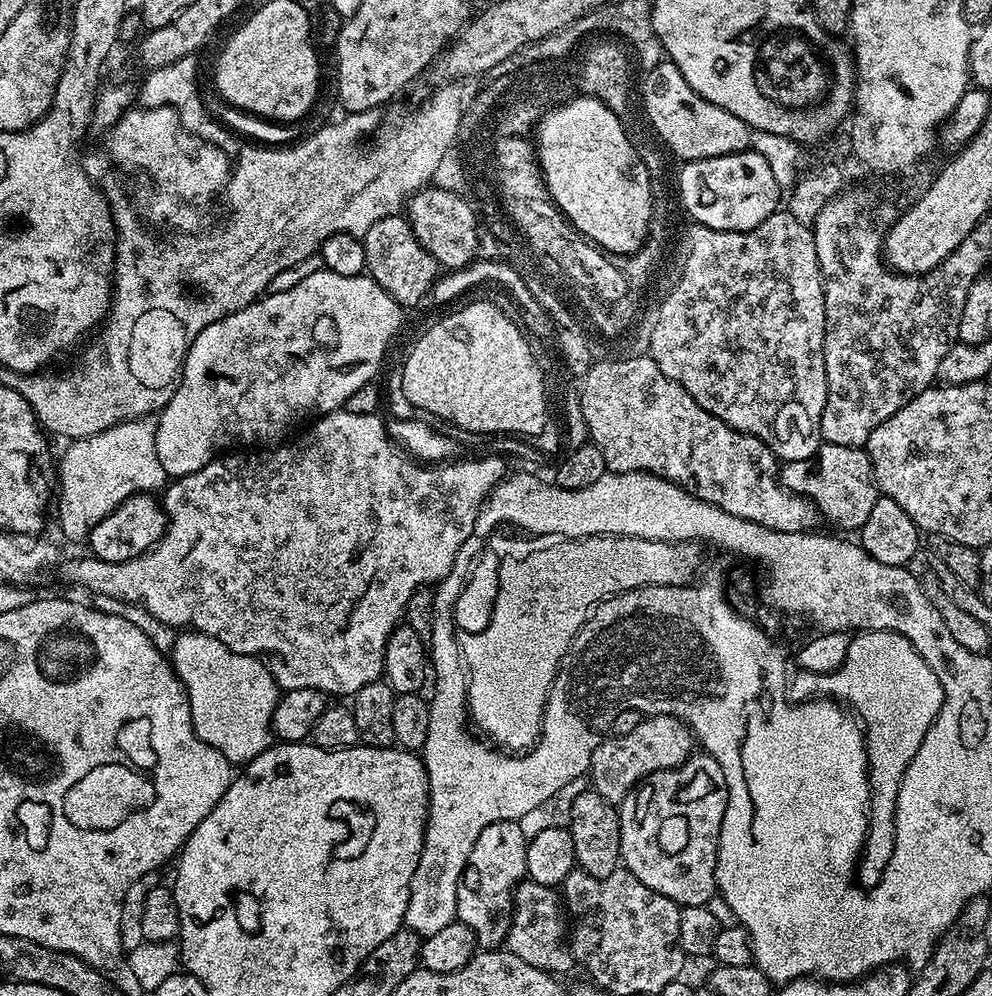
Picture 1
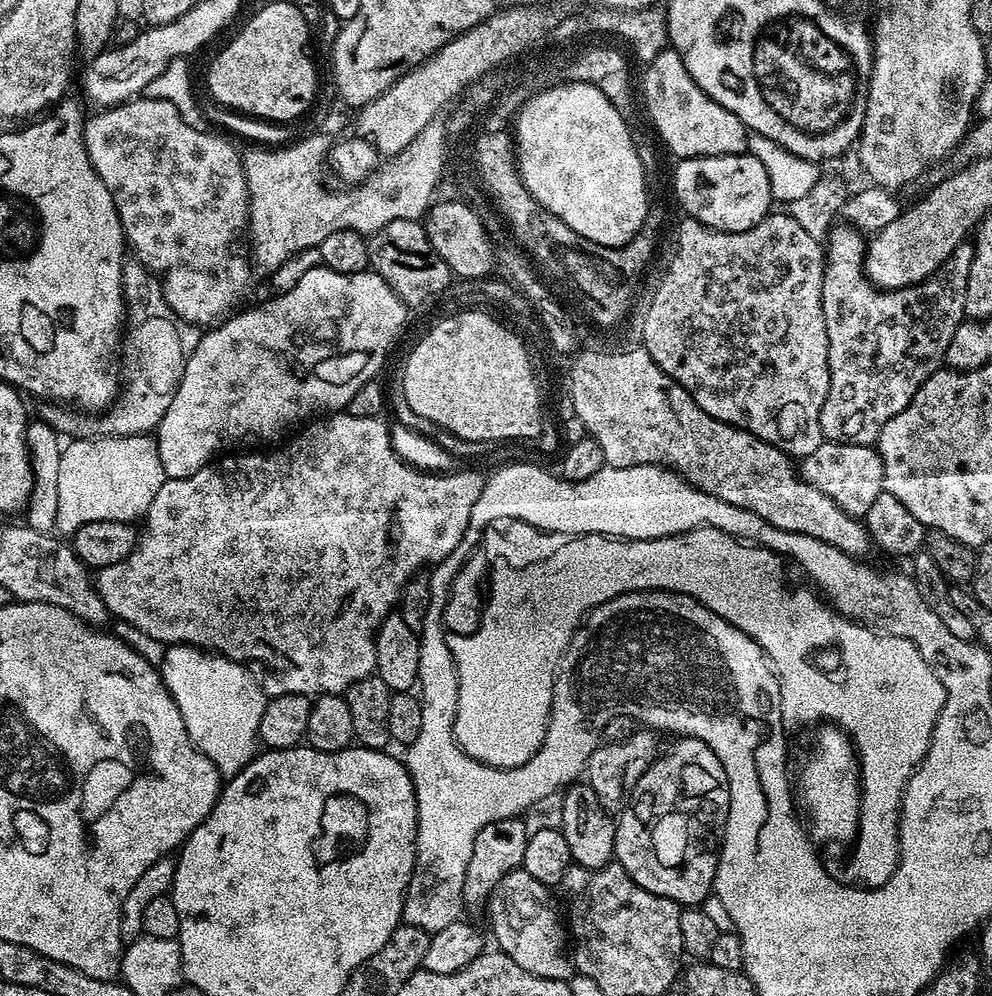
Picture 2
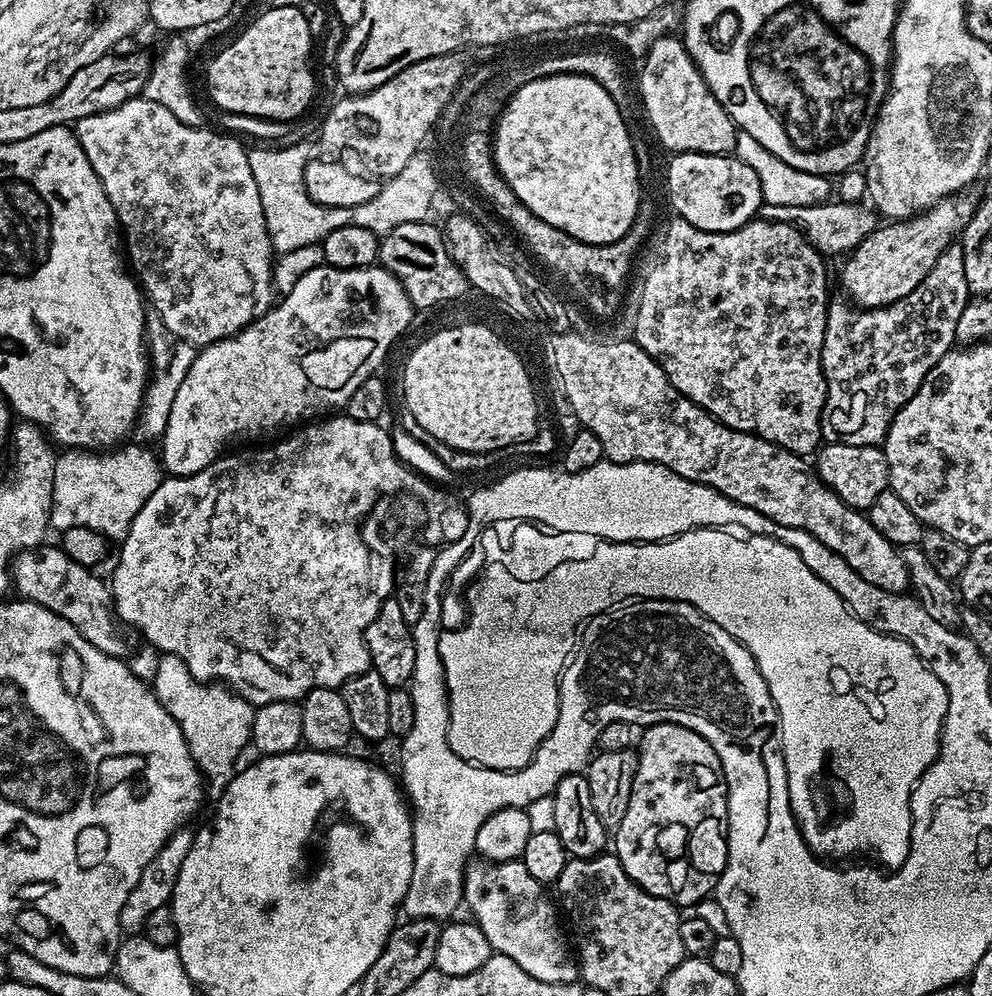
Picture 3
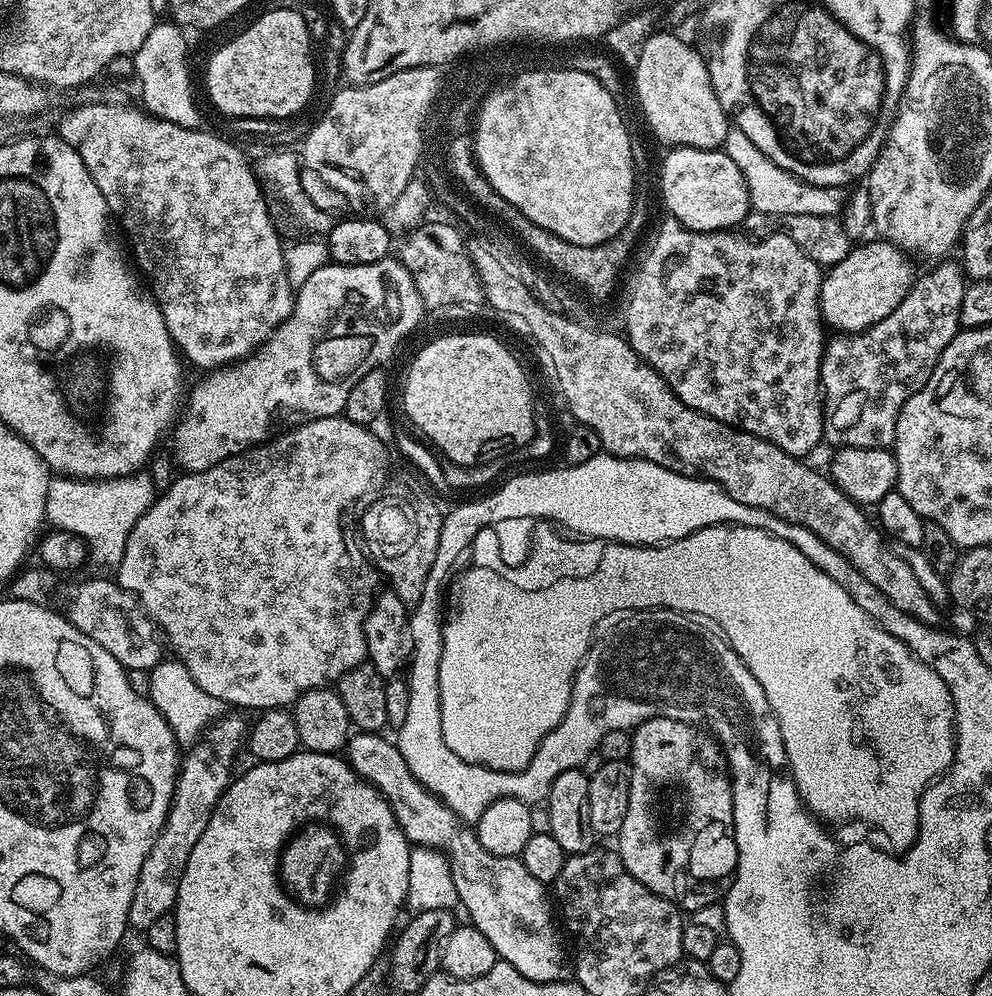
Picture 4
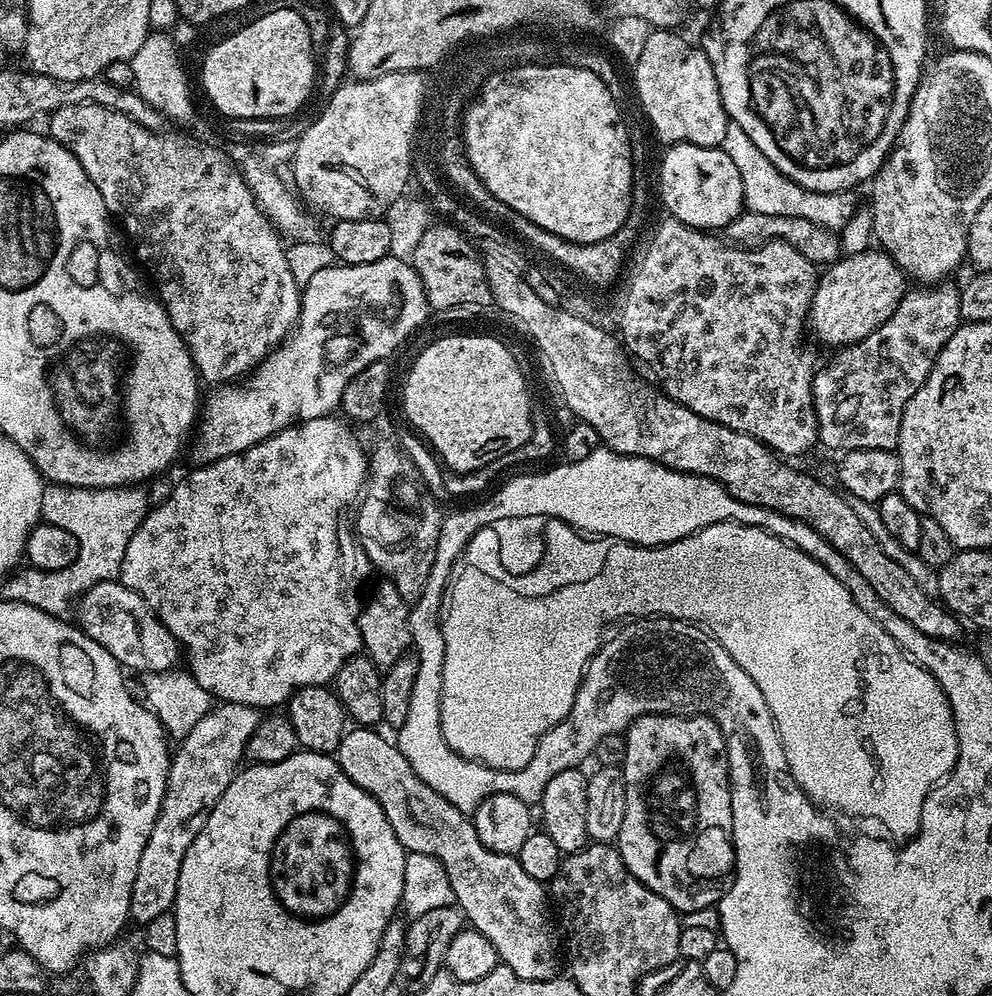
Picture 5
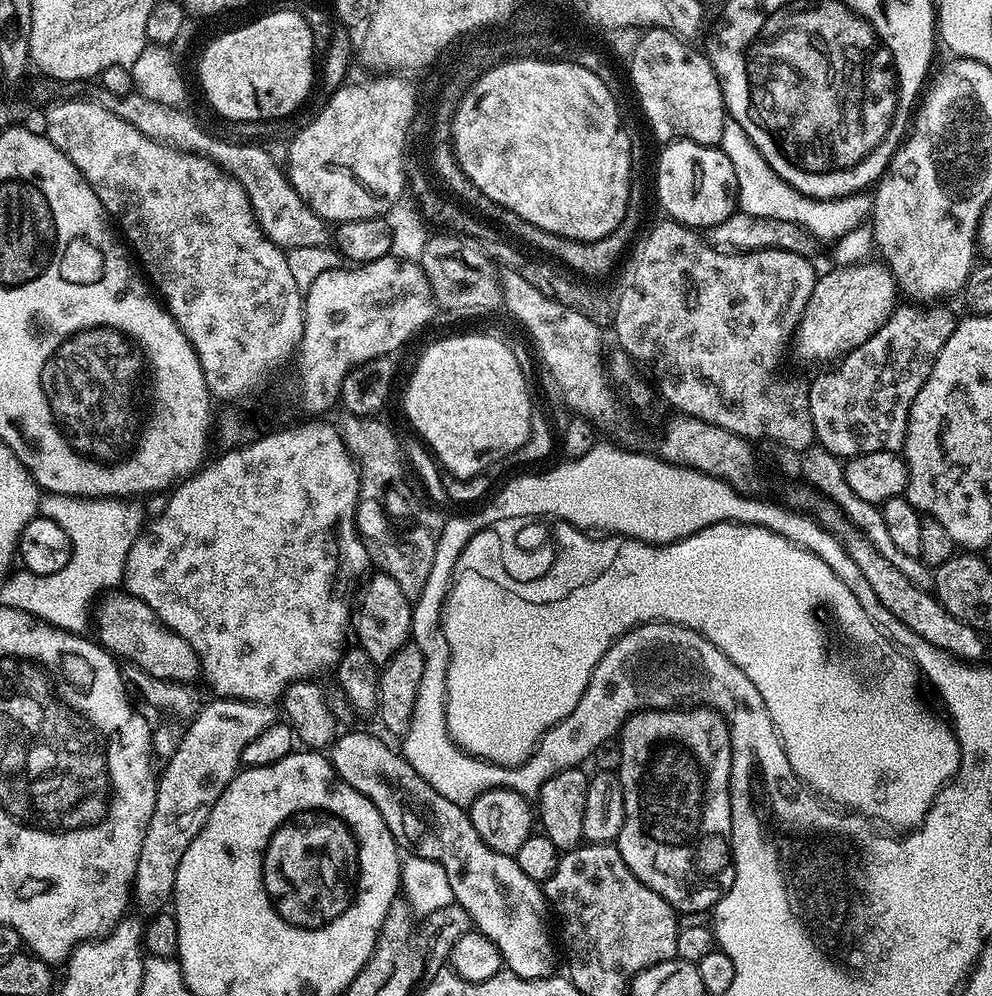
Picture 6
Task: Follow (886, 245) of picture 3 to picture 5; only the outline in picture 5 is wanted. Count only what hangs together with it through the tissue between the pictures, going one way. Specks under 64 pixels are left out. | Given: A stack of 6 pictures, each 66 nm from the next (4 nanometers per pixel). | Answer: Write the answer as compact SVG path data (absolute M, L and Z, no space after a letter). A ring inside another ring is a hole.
M865 250L845 255L831 266L823 269L822 275L816 281L816 293L812 296L810 309L810 328L816 331L816 336L824 344L847 346L856 344L866 338L874 330L878 330L898 310L900 301L906 295L906 277L901 268L892 261L892 257L883 250Z

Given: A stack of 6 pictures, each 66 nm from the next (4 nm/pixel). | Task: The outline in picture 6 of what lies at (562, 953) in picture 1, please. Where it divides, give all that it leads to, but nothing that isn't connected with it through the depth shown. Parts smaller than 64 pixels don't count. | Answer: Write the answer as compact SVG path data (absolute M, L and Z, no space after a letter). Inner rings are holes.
M341 731L327 749L326 755L332 762L332 769L349 786L358 790L358 794L362 794L370 802L374 802L378 814L382 814L382 822L386 822L397 845L404 846L404 843L408 843L415 855L440 864L442 870L446 870L446 878L450 878L453 901L460 904L466 914L470 914L475 931L481 932L483 936L490 938L490 942L494 942L507 971L527 980L544 980L557 971L558 948L554 943L553 933L552 936L548 933L550 909L544 898L543 887L522 874L522 866L518 866L515 858L498 854L490 846L486 846L478 830L474 830L471 815L461 805L450 802L450 798L442 798L442 794L438 794L434 786L426 783L418 770L414 770L414 766L410 766L410 762L397 749L395 752L390 745L383 744L378 737L371 736L368 732Z

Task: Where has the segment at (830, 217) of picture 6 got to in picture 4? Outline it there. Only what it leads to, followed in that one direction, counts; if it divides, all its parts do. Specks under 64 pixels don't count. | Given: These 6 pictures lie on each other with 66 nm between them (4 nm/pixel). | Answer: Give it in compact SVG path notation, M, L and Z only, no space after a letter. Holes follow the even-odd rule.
M729 130L722 151L731 158L734 166L738 166L738 170L742 170L753 209L764 211L766 214L812 214L835 217L846 203L846 192L843 187L827 188L817 184L805 184L794 173L782 170L782 166L766 158L766 154L762 154L762 150L758 150L758 146L754 146L754 142L750 142L750 138L746 138L746 134L739 130Z

